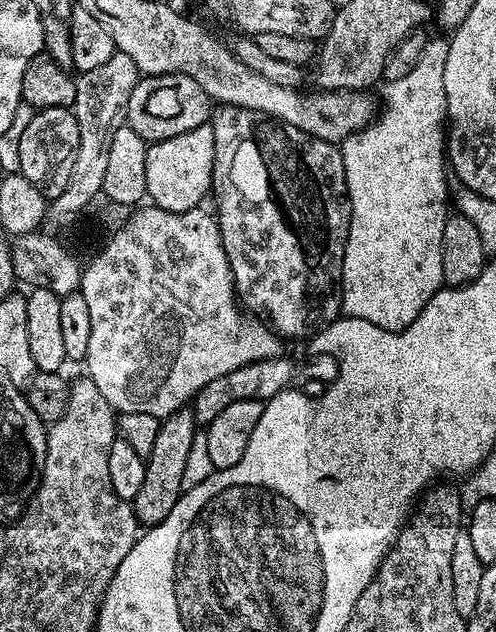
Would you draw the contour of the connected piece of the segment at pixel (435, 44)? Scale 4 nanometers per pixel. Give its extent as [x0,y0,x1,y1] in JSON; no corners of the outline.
[340,37,448,330]

